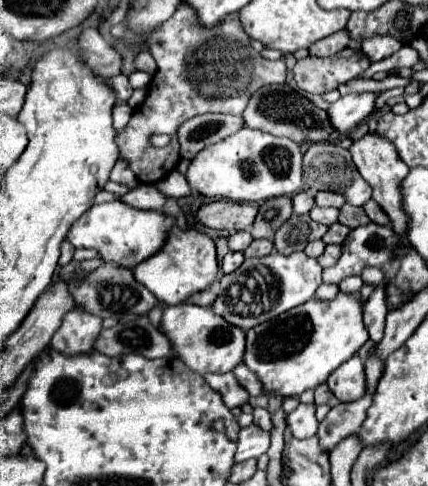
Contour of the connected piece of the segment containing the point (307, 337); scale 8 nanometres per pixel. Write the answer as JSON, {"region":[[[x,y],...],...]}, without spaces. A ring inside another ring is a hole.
{"region":[[[340,291],[332,301],[310,299],[270,323],[252,327],[246,333],[246,367],[256,371],[264,391],[276,395],[290,397],[300,395],[310,387],[318,387],[338,365],[342,365],[342,361],[354,357],[368,341],[362,305],[360,293]]]}

